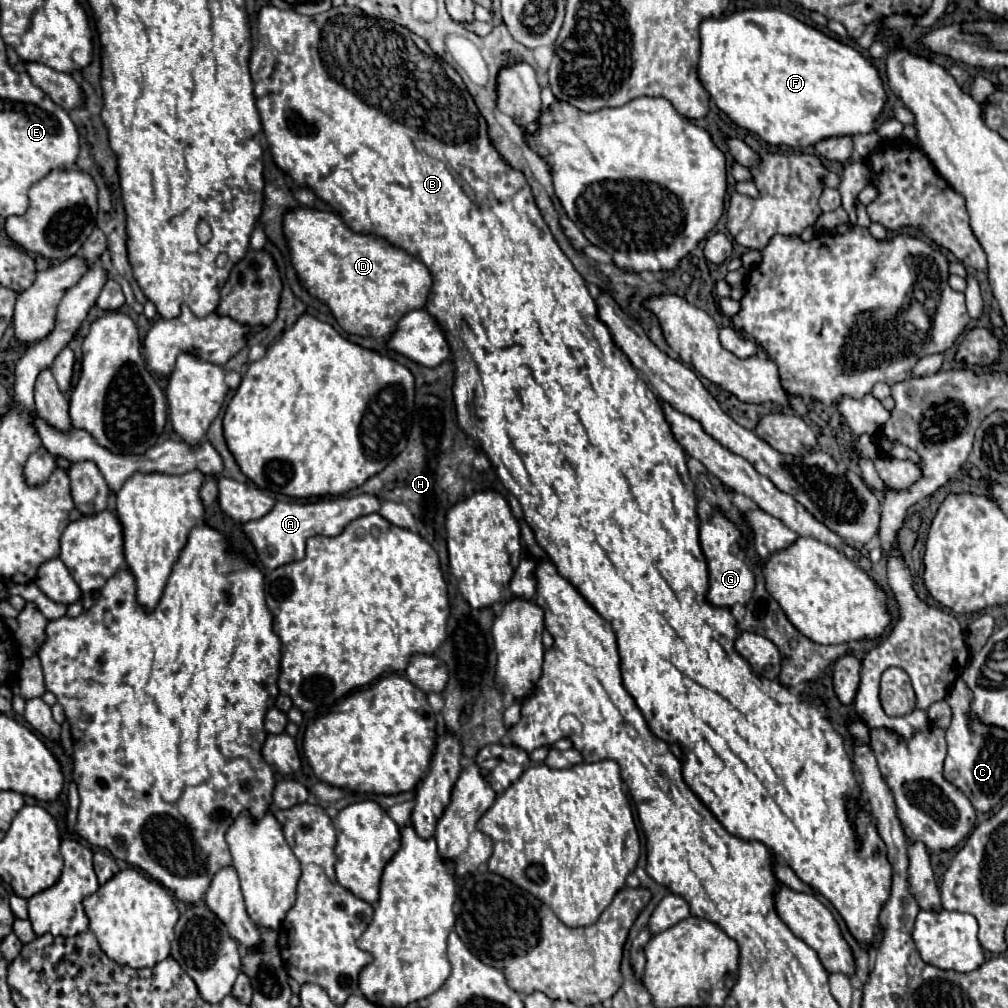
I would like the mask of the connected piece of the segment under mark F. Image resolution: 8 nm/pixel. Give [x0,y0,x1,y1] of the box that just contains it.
[700,9,886,149]

